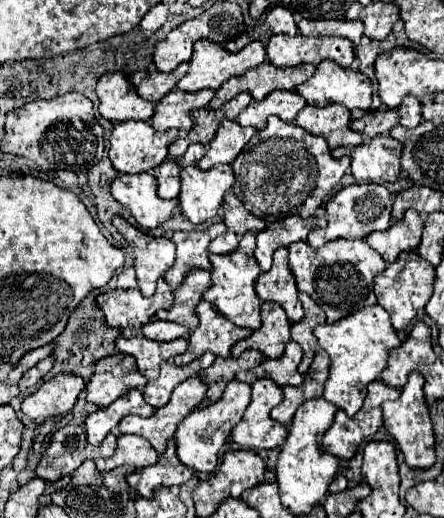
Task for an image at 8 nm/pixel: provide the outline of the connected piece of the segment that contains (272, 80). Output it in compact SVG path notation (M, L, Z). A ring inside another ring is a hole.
M263 62L257 70L249 70L239 80L235 78L235 84L239 82L239 90L247 90L255 100L263 100L267 94L271 94L277 88L287 86L287 78L293 78L299 70L283 70L273 68L269 62Z

